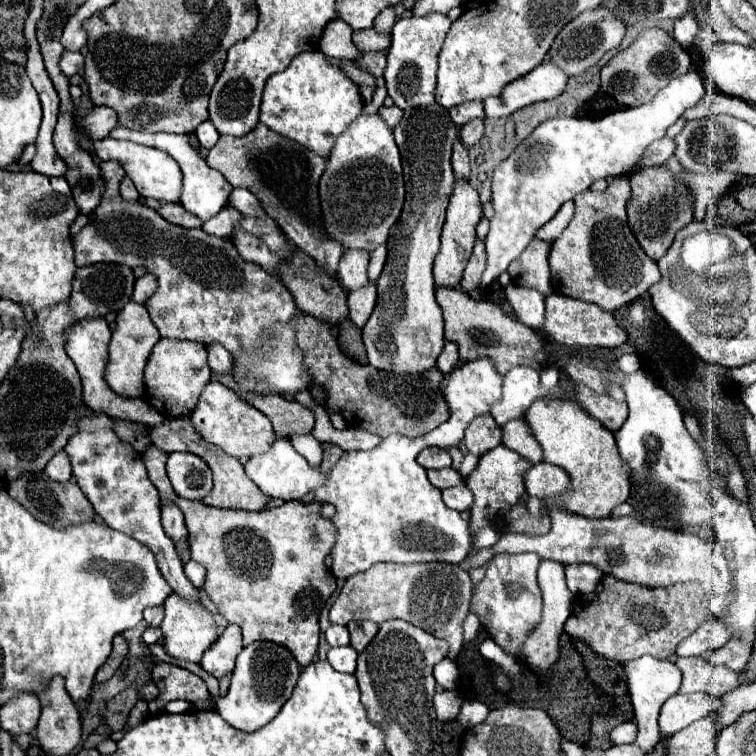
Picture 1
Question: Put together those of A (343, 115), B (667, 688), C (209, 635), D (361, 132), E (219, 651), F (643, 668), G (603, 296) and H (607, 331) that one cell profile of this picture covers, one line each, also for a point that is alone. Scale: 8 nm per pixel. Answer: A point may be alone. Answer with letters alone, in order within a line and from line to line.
A
B F
C
D
E
G
H

